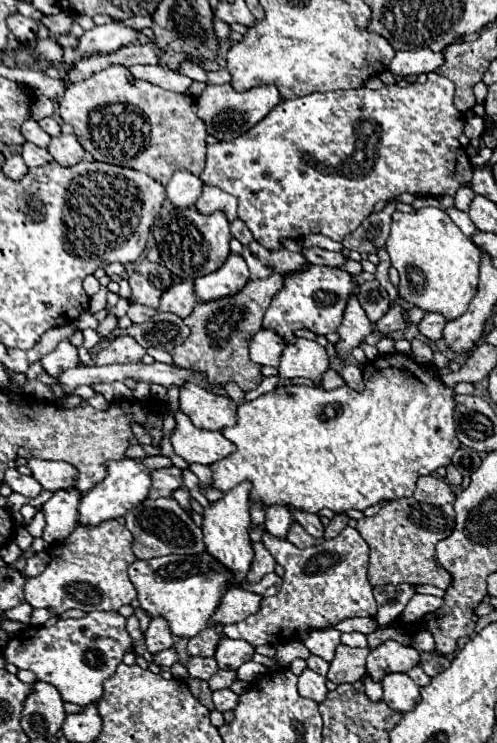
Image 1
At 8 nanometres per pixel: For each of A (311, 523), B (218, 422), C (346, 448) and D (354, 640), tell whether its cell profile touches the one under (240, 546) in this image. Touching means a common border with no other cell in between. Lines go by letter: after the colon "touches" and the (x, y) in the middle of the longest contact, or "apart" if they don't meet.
A: apart
B: apart
C: touches (238, 484)
D: apart

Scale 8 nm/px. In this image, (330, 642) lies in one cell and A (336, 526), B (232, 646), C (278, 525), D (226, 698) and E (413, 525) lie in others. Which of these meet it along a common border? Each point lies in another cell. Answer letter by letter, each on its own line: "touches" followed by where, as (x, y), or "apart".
A: apart
B: apart
C: apart
D: apart
E: apart

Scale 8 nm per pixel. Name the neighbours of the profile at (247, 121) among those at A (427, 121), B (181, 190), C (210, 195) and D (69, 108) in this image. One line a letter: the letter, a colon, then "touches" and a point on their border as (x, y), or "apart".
A: touches (252, 126)
B: apart
C: apart
D: touches (199, 117)

